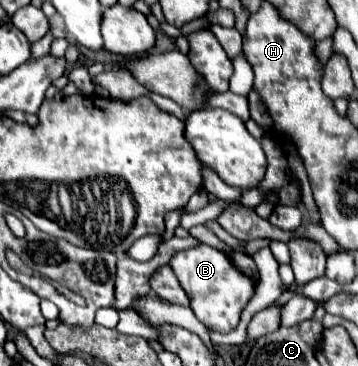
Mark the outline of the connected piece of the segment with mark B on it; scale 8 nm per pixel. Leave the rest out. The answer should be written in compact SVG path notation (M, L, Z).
M197 244L189 250L177 252L177 256L173 256L169 266L173 268L179 284L183 286L185 294L189 296L191 310L209 330L227 334L237 328L239 316L241 316L245 304L255 294L255 284L253 284L253 280L243 276L243 272L237 272L237 268L233 268L233 264L229 264L229 258L223 252L219 252L207 244Z

